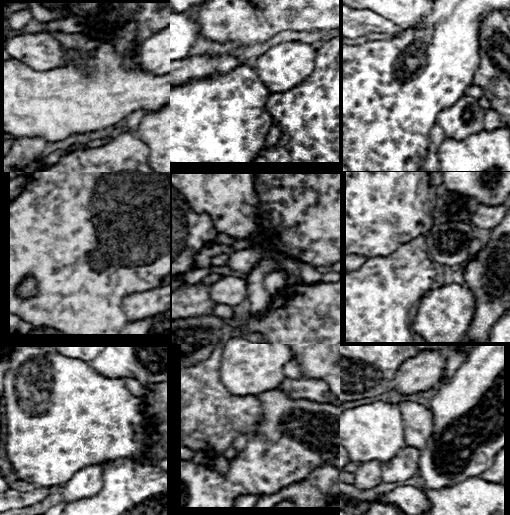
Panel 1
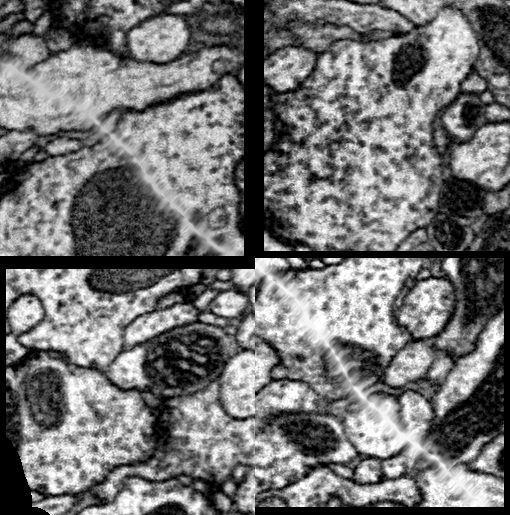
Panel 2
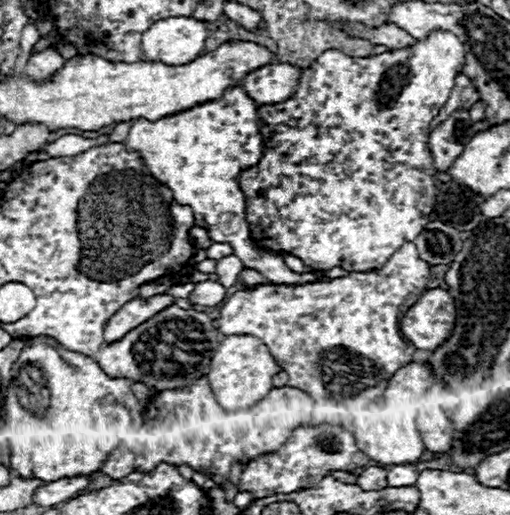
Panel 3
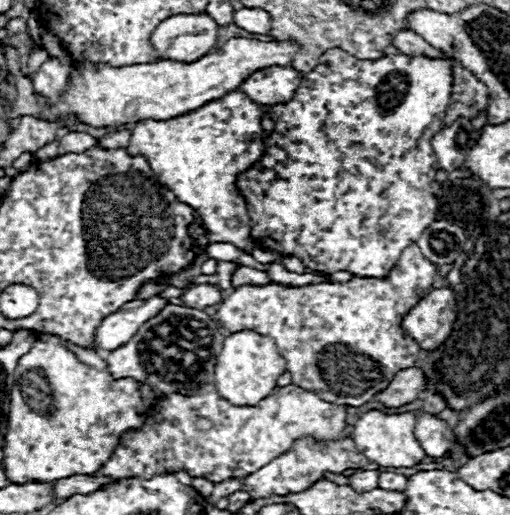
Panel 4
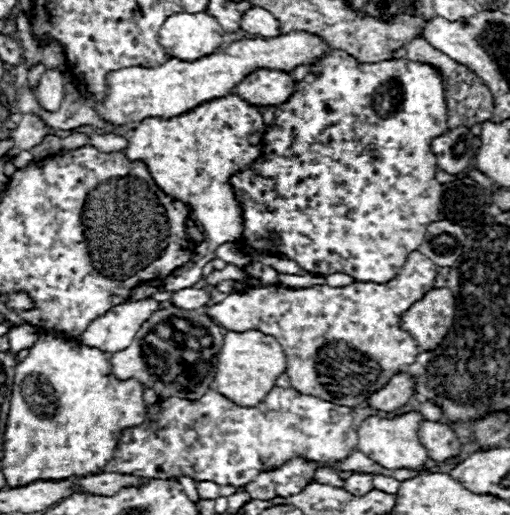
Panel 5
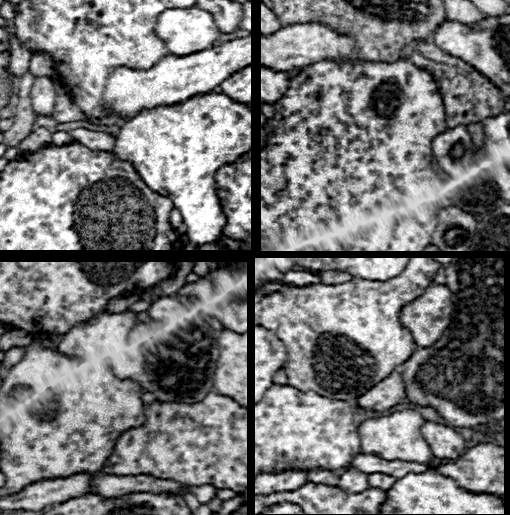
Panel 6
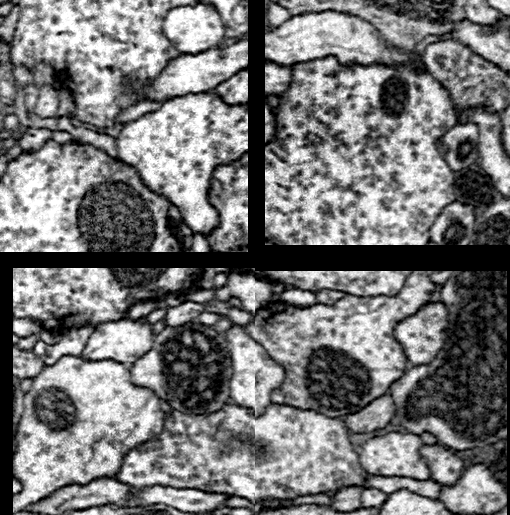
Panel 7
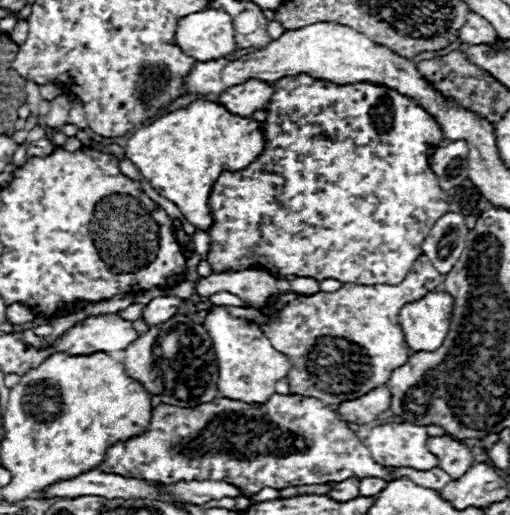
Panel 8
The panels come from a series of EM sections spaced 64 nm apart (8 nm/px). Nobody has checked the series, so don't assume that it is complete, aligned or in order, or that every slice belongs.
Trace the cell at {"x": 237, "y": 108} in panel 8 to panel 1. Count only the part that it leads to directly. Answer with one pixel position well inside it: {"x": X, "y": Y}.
{"x": 283, "y": 67}

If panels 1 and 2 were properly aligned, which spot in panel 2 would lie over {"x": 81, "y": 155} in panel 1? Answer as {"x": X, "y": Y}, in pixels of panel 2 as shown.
{"x": 68, "y": 154}

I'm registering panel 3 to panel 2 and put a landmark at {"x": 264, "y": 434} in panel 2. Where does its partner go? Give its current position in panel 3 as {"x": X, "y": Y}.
{"x": 272, "y": 439}

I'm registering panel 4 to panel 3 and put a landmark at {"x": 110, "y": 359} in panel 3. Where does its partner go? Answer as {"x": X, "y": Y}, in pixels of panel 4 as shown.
{"x": 114, "y": 358}

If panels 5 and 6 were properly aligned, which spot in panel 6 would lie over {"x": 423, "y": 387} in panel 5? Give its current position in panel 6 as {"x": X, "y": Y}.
{"x": 422, "y": 382}

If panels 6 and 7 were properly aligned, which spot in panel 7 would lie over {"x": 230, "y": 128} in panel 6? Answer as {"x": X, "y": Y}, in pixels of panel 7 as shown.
{"x": 232, "y": 127}

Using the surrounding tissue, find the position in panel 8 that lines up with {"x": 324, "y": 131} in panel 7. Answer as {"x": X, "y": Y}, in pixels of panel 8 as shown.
{"x": 315, "y": 144}

